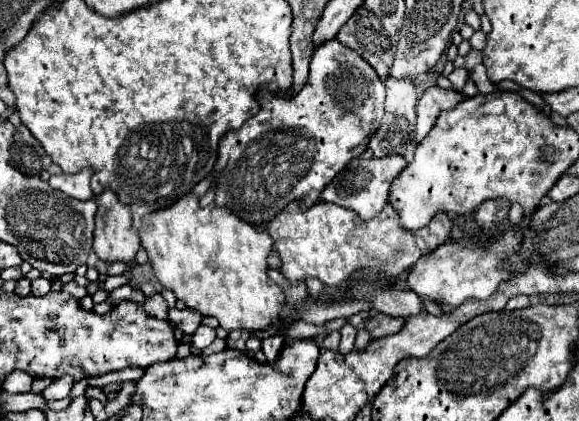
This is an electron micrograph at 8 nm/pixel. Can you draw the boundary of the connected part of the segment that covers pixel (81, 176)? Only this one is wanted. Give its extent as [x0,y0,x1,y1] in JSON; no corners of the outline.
[49,167,93,201]

